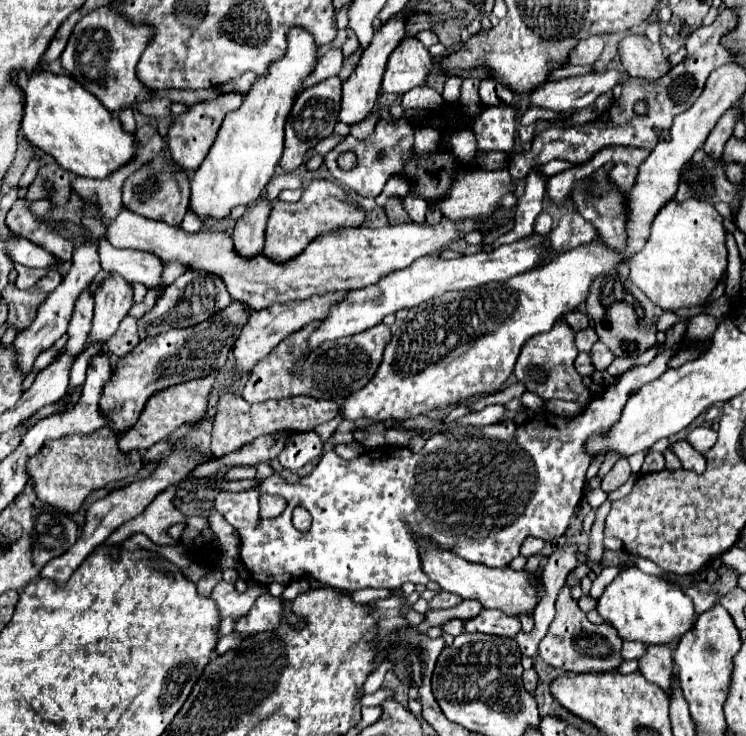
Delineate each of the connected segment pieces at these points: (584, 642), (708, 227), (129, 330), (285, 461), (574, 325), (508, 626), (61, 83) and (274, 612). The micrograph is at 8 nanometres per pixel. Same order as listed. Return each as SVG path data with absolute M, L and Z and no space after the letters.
M564 584L562 590L560 590L560 594L558 594L558 598L556 598L556 618L550 624L548 634L540 642L538 656L548 666L552 666L552 668L562 668L566 672L576 672L576 674L578 672L590 672L590 674L594 674L594 672L612 672L612 670L618 670L620 664L624 662L620 650L622 650L622 640L620 640L620 636L616 636L616 630L610 624L592 624L586 618L586 614L578 608L578 602L572 598L570 586Z
M672 200L656 214L650 240L642 252L628 262L630 280L664 310L674 312L680 308L702 306L704 314L722 322L730 314L728 300L710 300L710 294L726 272L726 256L726 228L716 208L700 200L686 200L682 204Z
M126 316L120 323L116 333L107 340L108 350L119 357L124 357L138 342L138 320L134 316Z
M310 430L310 432L300 432L296 436L290 436L290 440L286 440L278 458L282 468L298 472L320 452L322 452L322 440L314 430Z
M578 310L568 312L568 314L564 316L564 320L566 320L566 324L568 324L574 332L580 332L580 330L588 328L588 324L590 324L588 316L586 316L586 314L582 314L582 312L578 312Z
M482 610L476 618L464 622L464 632L484 632L484 634L514 638L520 632L520 620L504 616L504 612Z
M36 70L32 74L16 72L14 82L24 92L24 120L22 120L22 134L24 138L44 154L50 154L64 170L76 174L76 176L88 176L88 178L106 178L110 172L126 164L134 154L134 136L124 132L120 126L120 120L110 114L106 108L102 108L100 100L92 96L88 90L84 90L76 80L64 74L52 74L46 70Z
M262 594L252 610L238 618L234 624L234 632L236 634L256 634L256 632L266 632L266 630L274 630L276 624L280 624L280 616L284 614L284 608L280 608L280 604L284 604L284 598L272 598L270 594Z

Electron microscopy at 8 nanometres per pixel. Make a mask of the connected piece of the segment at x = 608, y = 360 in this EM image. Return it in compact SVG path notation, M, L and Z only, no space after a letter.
M598 342L598 344L592 348L590 356L592 356L592 362L594 362L594 368L596 368L596 370L606 370L606 368L612 364L612 360L614 360L614 354L612 354L602 342Z

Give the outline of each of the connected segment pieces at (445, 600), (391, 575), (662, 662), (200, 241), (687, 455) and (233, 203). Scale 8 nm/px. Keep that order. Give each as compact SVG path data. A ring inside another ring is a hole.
M438 592L438 594L428 602L428 606L430 606L432 610L438 610L438 608L454 608L454 606L458 606L460 602L462 602L462 598L456 596L456 594Z
M674 352L658 354L648 366L636 366L624 372L616 386L608 386L604 396L592 400L576 418L538 414L538 420L524 426L506 420L494 426L468 426L438 432L426 440L426 446L418 454L408 448L382 446L354 460L342 460L330 450L322 456L314 472L302 476L298 482L288 482L274 472L246 492L220 492L214 500L214 508L240 534L240 560L254 580L260 580L260 574L264 574L264 586L276 580L280 584L290 584L296 578L312 578L322 586L348 592L360 588L396 590L404 582L428 584L430 578L420 564L418 540L432 540L438 548L450 550L468 562L504 568L518 556L520 546L528 536L552 542L564 534L584 496L586 470L592 462L586 442L594 434L608 432L620 420L628 392L656 380L668 368L672 354ZM264 494L282 496L288 502L278 518L260 516L260 498ZM296 506L304 506L312 514L308 532L298 532L292 526L292 510Z
M648 648L646 656L638 660L640 672L646 680L660 686L668 696L672 694L674 686L674 662L672 662L672 650L670 648Z
M500 206L490 216L464 218L464 220L452 220L448 216L442 216L438 224L400 222L384 228L364 228L364 226L348 228L338 234L320 236L320 240L314 240L300 256L296 256L296 260L290 260L288 264L272 264L272 260L268 260L264 254L244 260L234 252L234 244L228 234L220 234L220 232L188 234L182 228L172 228L170 224L136 216L126 208L118 214L116 220L112 220L106 238L114 248L156 252L156 256L160 256L166 262L182 260L190 264L192 270L206 270L218 274L236 302L244 304L246 308L260 310L276 302L286 304L292 300L306 300L314 294L328 294L344 288L354 290L354 288L366 288L378 284L378 280L382 280L390 272L408 268L414 260L426 254L436 254L436 250L442 250L452 242L462 240L462 236L468 232L476 230L480 234L488 234L498 228L504 228L514 220L514 214L516 214L516 206L512 206L510 210Z
M684 440L676 442L672 446L672 452L680 458L684 470L692 470L696 474L702 474L706 470L706 458L700 452L696 452L688 442L684 442Z
M292 28L286 56L272 64L268 76L258 78L252 90L244 96L242 106L224 118L208 156L200 168L190 174L190 210L202 222L224 220L236 206L262 198L282 156L286 116L296 94L302 90L302 80L316 64L316 52L318 48L312 36L300 28Z

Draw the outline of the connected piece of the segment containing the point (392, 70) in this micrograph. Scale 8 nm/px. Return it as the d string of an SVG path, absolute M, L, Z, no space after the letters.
M404 38L388 58L388 66L382 80L384 92L404 94L414 86L422 86L426 74L432 68L432 56L420 40Z

